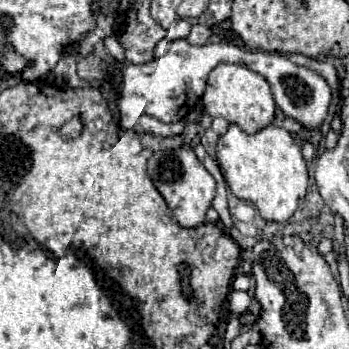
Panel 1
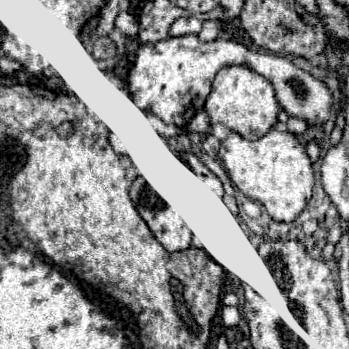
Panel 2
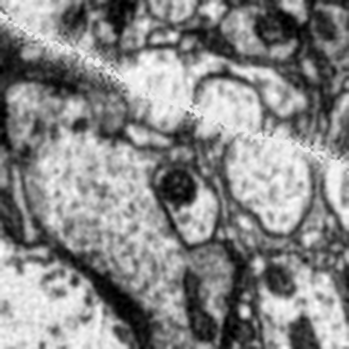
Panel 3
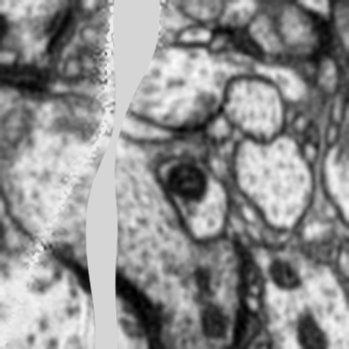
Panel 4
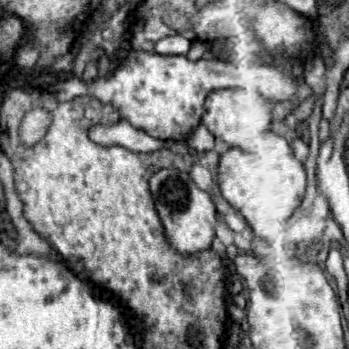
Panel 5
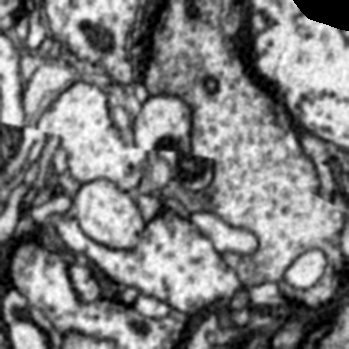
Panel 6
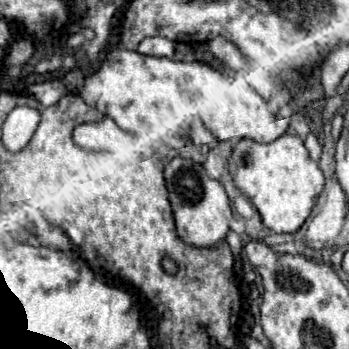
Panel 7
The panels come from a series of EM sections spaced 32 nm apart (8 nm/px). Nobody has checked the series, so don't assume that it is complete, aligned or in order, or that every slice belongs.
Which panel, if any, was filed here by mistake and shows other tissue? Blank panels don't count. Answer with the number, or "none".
none

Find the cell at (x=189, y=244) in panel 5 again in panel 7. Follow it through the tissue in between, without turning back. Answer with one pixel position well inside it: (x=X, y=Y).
(x=204, y=216)

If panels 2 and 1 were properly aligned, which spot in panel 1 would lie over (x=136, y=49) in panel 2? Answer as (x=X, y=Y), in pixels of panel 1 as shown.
(x=121, y=70)

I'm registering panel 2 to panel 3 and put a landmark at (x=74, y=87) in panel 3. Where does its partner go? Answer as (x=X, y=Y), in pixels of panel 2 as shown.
(x=57, y=94)

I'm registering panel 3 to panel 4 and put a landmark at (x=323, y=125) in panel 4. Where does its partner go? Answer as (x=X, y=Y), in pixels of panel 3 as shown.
(x=309, y=130)

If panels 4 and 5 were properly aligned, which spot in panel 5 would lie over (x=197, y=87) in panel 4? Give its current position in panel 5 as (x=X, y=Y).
(x=177, y=97)

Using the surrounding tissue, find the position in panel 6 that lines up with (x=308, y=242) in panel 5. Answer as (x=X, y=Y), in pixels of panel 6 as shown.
(x=54, y=63)

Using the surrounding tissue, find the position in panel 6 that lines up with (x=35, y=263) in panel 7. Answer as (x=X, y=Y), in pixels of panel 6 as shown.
(x=338, y=125)

